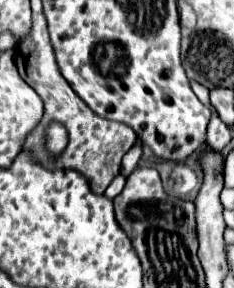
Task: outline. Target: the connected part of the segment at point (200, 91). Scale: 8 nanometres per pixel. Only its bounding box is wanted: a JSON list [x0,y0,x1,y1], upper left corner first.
[190,81,217,116]

